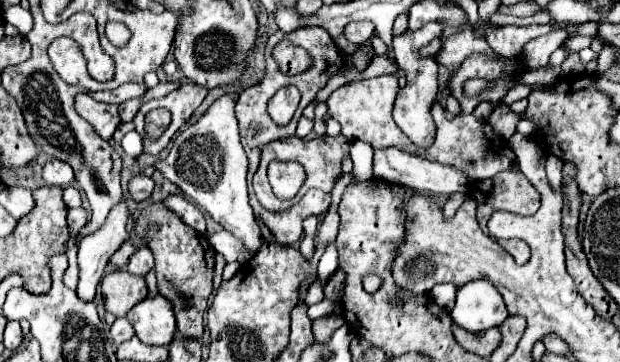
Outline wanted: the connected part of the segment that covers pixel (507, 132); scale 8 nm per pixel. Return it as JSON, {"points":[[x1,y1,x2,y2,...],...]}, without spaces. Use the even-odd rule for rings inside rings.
{"points":[[497,104,491,118,489,118,489,124,493,126,495,134,503,140,509,140,515,130,517,130,517,122,523,118,523,114,515,114,513,110,509,110,507,104]]}

